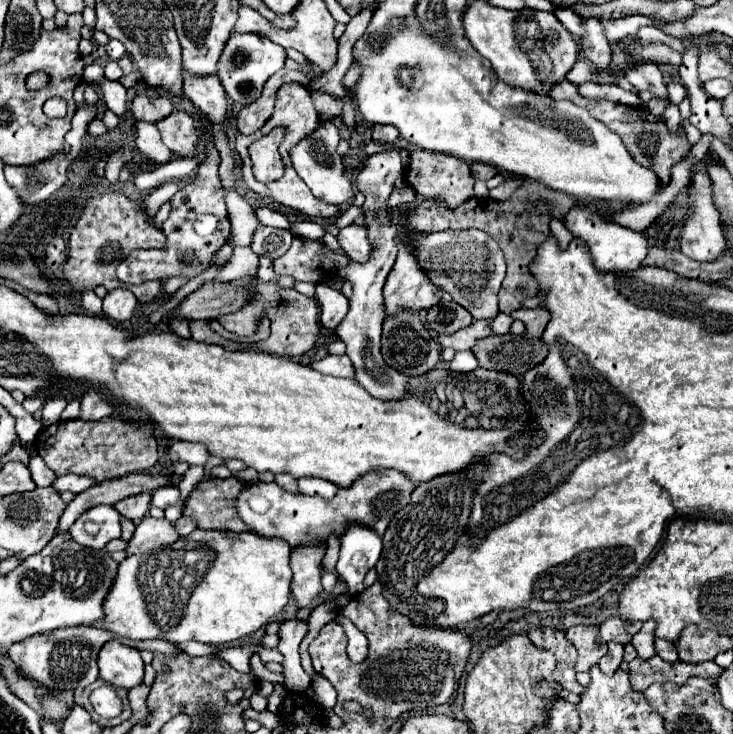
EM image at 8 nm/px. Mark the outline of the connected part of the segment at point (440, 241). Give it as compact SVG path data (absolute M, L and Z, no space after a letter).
M446 230L446 232L434 232L424 236L424 240L414 240L416 244L416 256L420 260L420 266L428 272L428 278L434 280L434 284L440 284L440 288L444 288L454 302L458 302L460 306L464 306L474 320L492 320L498 316L498 290L500 284L504 280L506 274L506 262L504 262L504 254L500 250L500 246L496 244L496 240L492 240L486 232L482 230L464 230L464 232L456 232L456 230Z

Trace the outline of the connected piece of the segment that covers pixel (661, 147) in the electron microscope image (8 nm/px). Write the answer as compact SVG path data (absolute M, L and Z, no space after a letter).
M562 80L558 84L554 84L548 92L548 96L552 96L554 100L572 100L574 104L578 106L584 106L588 108L588 112L602 124L606 124L612 132L616 132L624 146L630 150L632 158L650 168L656 176L658 176L658 182L662 186L666 186L670 182L670 168L682 158L688 154L688 140L684 140L684 136L672 136L668 134L668 130L664 128L664 122L656 116L652 116L648 110L634 110L630 106L624 106L624 104L612 104L608 100L588 100L588 98L582 98L576 94L576 86L570 84L568 80Z

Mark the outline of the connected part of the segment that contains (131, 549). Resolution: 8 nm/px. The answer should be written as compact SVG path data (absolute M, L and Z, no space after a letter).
M144 518L138 526L136 526L136 532L134 532L134 538L128 542L128 556L130 554L142 554L142 552L152 552L152 550L158 550L162 546L168 546L168 544L174 544L176 540L180 538L178 530L174 528L174 522L162 518L162 520L156 520L156 518Z

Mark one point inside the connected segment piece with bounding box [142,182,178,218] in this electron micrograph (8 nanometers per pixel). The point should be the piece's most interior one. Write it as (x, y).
(155, 198)

